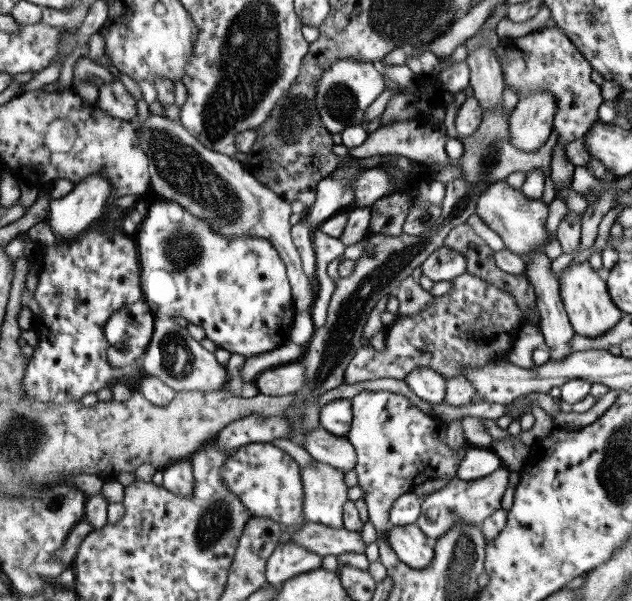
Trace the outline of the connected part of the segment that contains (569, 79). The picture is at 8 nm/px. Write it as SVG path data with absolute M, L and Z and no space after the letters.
M551 22L544 29L526 34L522 38L510 39L507 44L510 46L507 52L508 56L503 60L496 56L498 63L500 63L505 86L516 90L518 99L522 99L528 93L539 92L539 90L552 93L552 97L556 99L552 130L557 132L558 140L565 141L564 144L566 145L574 139L583 137L591 124L597 120L596 110L604 102L599 86L596 86L590 79L590 63L576 51L568 38Z

